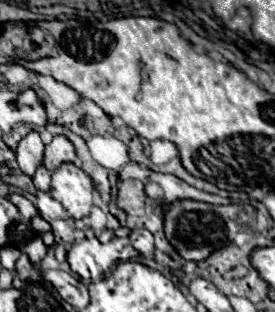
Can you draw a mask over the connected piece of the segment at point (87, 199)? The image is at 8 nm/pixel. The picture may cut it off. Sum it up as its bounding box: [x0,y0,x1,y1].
[50,162,92,218]

